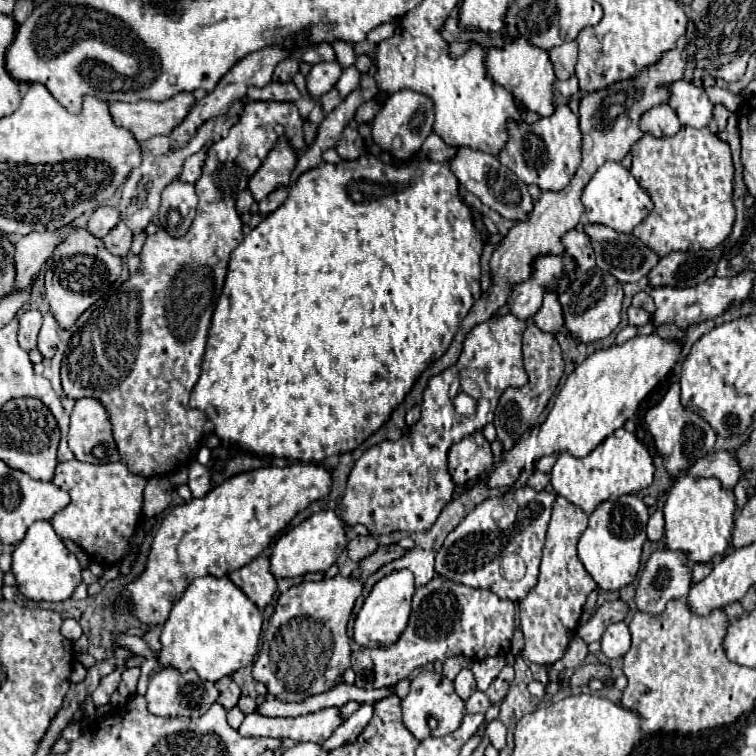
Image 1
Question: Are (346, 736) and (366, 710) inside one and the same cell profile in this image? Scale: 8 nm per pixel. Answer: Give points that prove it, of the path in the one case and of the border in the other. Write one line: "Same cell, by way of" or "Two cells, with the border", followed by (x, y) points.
Same cell, by way of (353, 723)

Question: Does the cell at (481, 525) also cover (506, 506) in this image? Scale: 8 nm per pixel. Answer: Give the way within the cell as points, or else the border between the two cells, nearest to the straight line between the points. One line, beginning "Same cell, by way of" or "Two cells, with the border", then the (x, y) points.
Same cell, by way of (488, 508)

